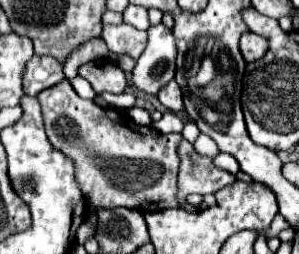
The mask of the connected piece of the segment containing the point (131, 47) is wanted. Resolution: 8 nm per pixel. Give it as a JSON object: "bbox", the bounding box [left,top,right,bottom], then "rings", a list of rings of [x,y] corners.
{"bbox":[102,23,146,59],"rings":[[[128,23],[106,25],[102,39],[112,53],[126,53],[134,59],[138,59],[142,55],[142,49],[146,47],[146,31],[138,31]]]}

